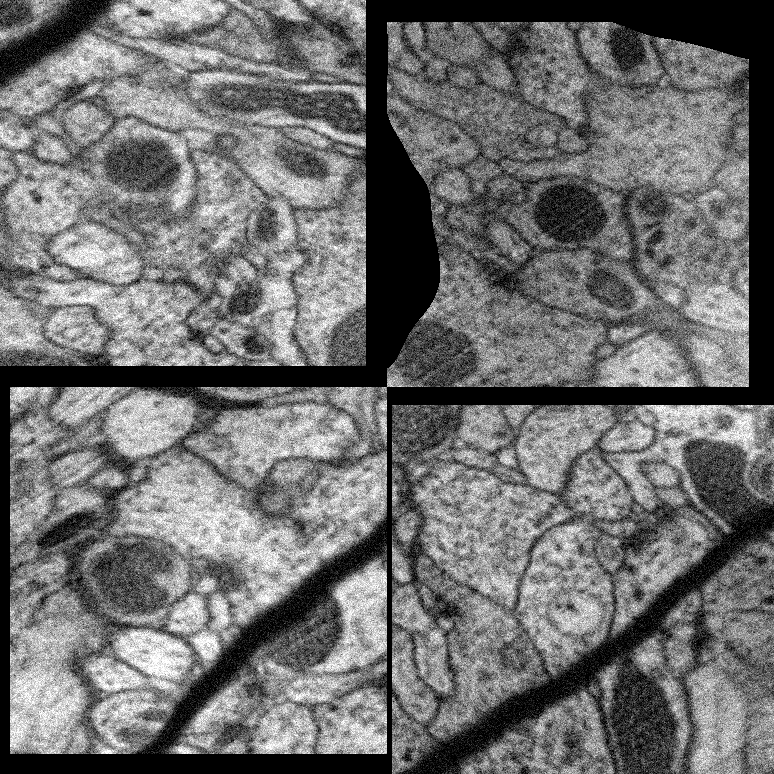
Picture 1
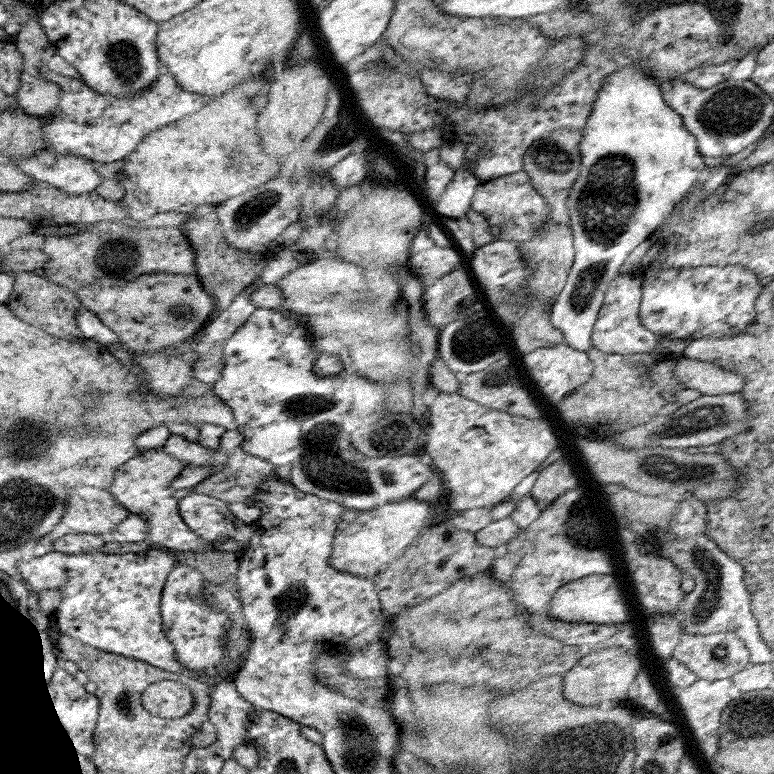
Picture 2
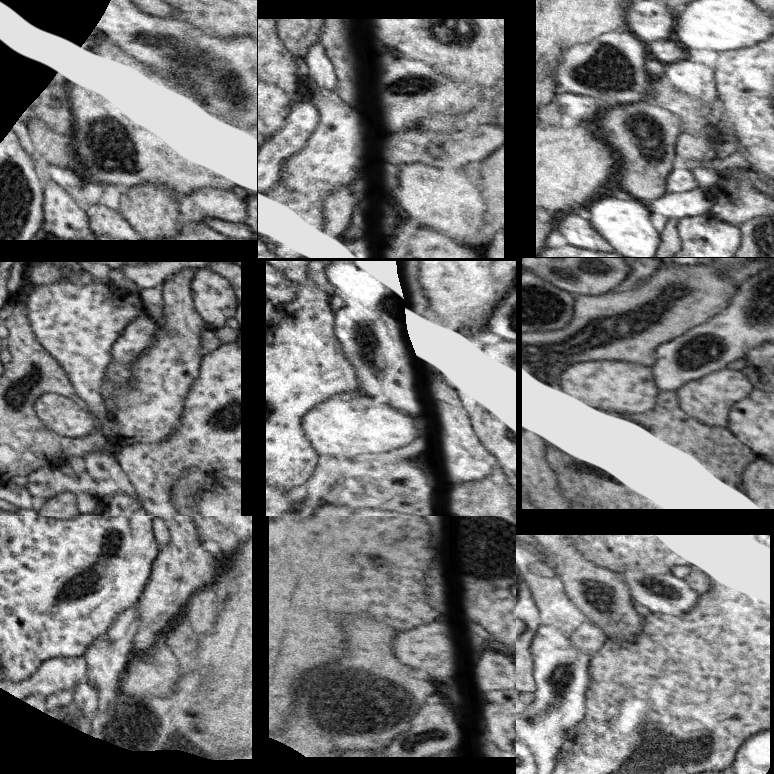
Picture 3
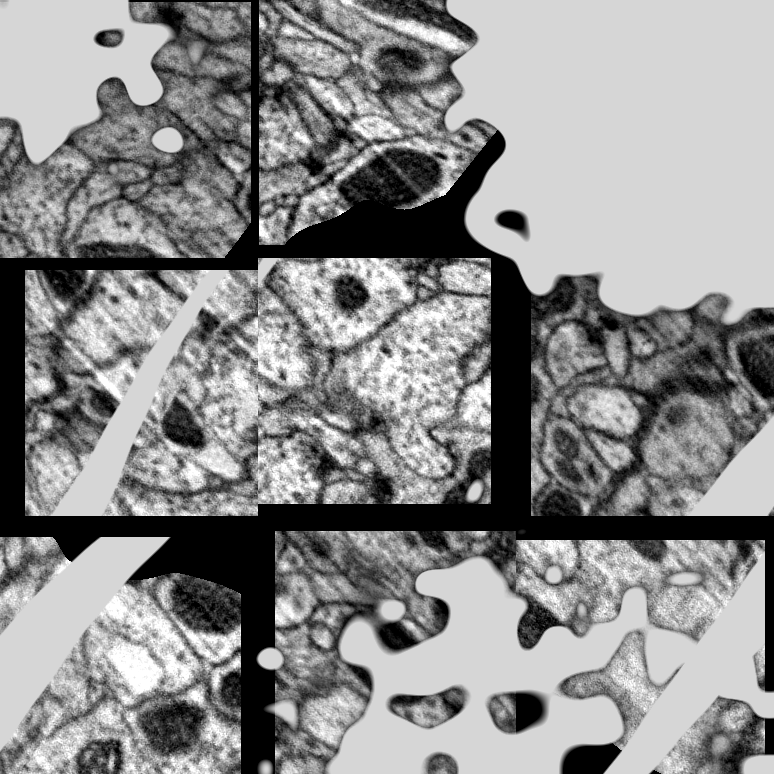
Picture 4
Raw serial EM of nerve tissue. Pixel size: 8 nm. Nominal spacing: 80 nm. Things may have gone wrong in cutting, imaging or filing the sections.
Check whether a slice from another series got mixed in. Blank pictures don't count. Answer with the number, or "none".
none

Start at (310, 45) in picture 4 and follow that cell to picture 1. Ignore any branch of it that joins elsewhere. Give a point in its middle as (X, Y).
(481, 426)

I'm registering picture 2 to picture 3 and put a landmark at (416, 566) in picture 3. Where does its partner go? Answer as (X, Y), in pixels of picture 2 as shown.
(535, 619)

